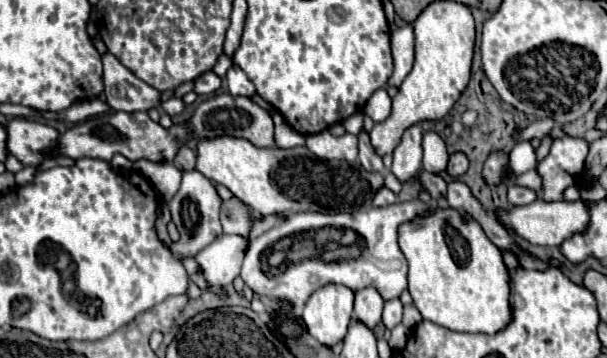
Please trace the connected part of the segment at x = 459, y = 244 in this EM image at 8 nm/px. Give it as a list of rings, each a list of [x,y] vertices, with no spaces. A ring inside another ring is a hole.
[[[433,205],[427,215],[415,217],[399,227],[399,247],[409,263],[409,293],[423,319],[451,331],[467,333],[497,333],[511,321],[507,267],[501,259],[501,251],[487,239],[475,219],[465,217],[449,205]]]

